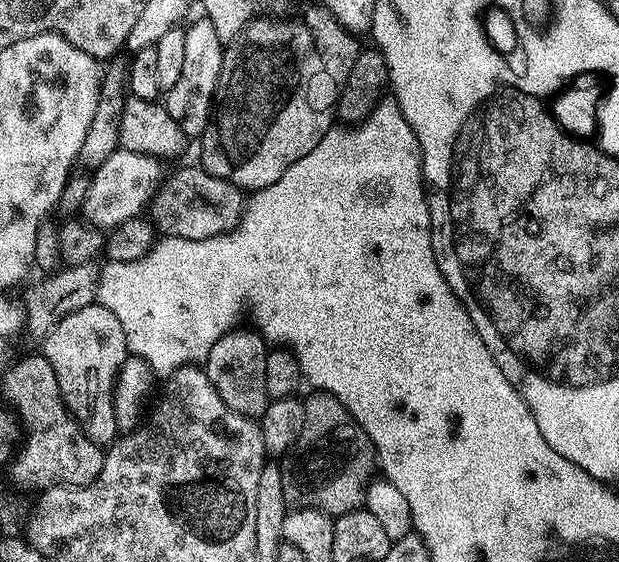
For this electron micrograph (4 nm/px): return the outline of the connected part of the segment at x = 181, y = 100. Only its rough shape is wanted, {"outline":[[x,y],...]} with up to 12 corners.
{"outline":[[206,17],[184,31],[162,98],[193,140],[208,127],[225,52]]}

